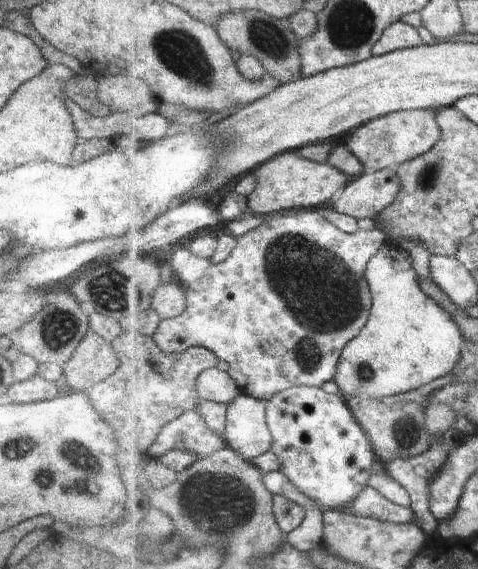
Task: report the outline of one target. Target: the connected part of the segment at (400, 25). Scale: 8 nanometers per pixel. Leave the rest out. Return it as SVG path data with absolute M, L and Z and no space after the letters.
M398 21L392 27L388 27L381 42L373 48L373 53L379 57L394 51L421 47L422 45L424 45L424 40L422 40L418 29L414 25Z

